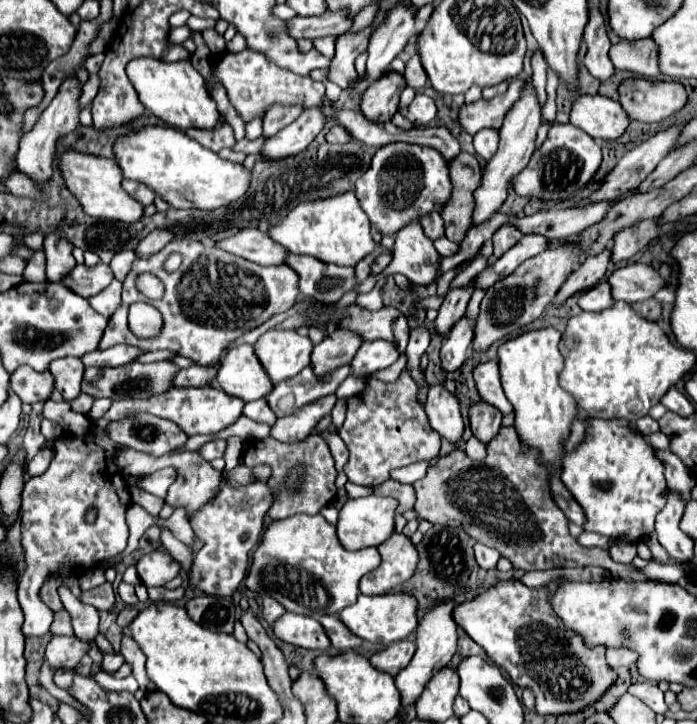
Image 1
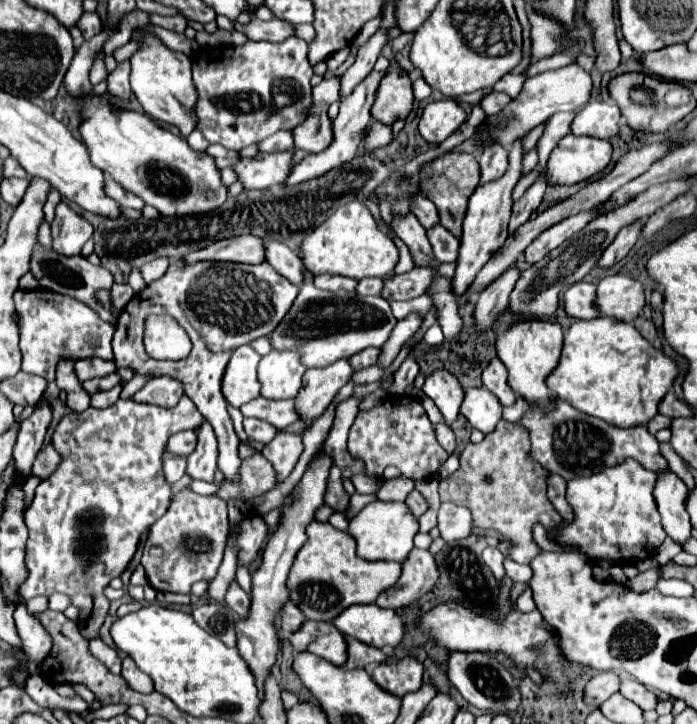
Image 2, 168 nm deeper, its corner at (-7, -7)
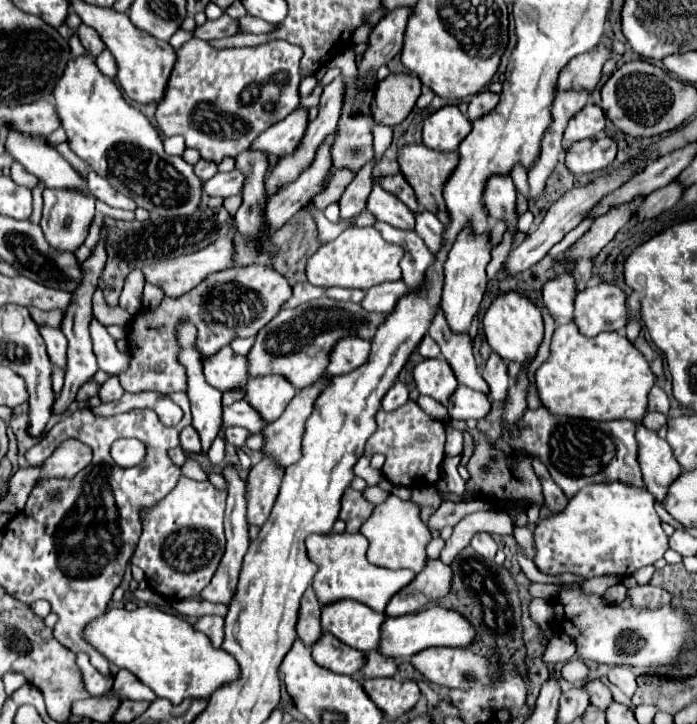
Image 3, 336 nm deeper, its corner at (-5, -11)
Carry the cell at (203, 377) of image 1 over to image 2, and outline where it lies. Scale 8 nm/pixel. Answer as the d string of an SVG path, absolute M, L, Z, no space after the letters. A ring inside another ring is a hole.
M164 376L164 378L148 380L132 396L132 400L140 402L140 404L156 404L156 406L162 406L162 408L174 408L182 394L184 394L182 384L178 384L176 380L168 380L168 376Z

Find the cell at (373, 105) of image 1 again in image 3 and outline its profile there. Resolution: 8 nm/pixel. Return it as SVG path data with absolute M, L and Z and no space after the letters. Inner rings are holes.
M390 74L380 80L374 90L372 118L378 124L398 126L414 108L420 96L420 80L414 74Z

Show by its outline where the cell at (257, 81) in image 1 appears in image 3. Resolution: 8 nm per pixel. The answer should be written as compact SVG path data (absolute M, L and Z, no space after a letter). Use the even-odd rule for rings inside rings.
M192 38L176 54L178 60L168 80L164 100L158 104L156 110L158 128L162 130L164 136L174 134L184 136L186 146L196 148L206 160L220 162L224 156L238 156L252 144L252 140L256 140L256 136L260 136L260 132L284 120L284 116L288 116L288 108L298 108L292 104L294 98L300 100L298 84L302 82L300 76L302 52L298 46L288 44L286 40L272 40L258 48L216 50L208 42Z

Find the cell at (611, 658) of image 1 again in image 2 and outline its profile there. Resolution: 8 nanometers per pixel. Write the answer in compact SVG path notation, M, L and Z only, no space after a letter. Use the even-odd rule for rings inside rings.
M600 672L598 676L594 676L586 688L584 688L584 702L586 704L596 704L600 706L610 694L614 694L618 690L620 678L612 672Z

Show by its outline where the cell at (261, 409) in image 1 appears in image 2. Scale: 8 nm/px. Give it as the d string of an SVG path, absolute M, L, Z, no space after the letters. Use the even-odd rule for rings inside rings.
M244 418L244 430L246 430L248 440L260 442L260 444L268 444L276 436L276 428L272 424L266 424L254 418Z

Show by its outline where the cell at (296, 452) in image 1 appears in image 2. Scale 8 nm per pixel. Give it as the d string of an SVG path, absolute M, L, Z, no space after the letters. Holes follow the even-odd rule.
M334 466L330 470L330 484L328 484L328 490L326 490L326 506L330 506L334 512L346 514L348 504L350 504L350 494L344 490L340 470Z

